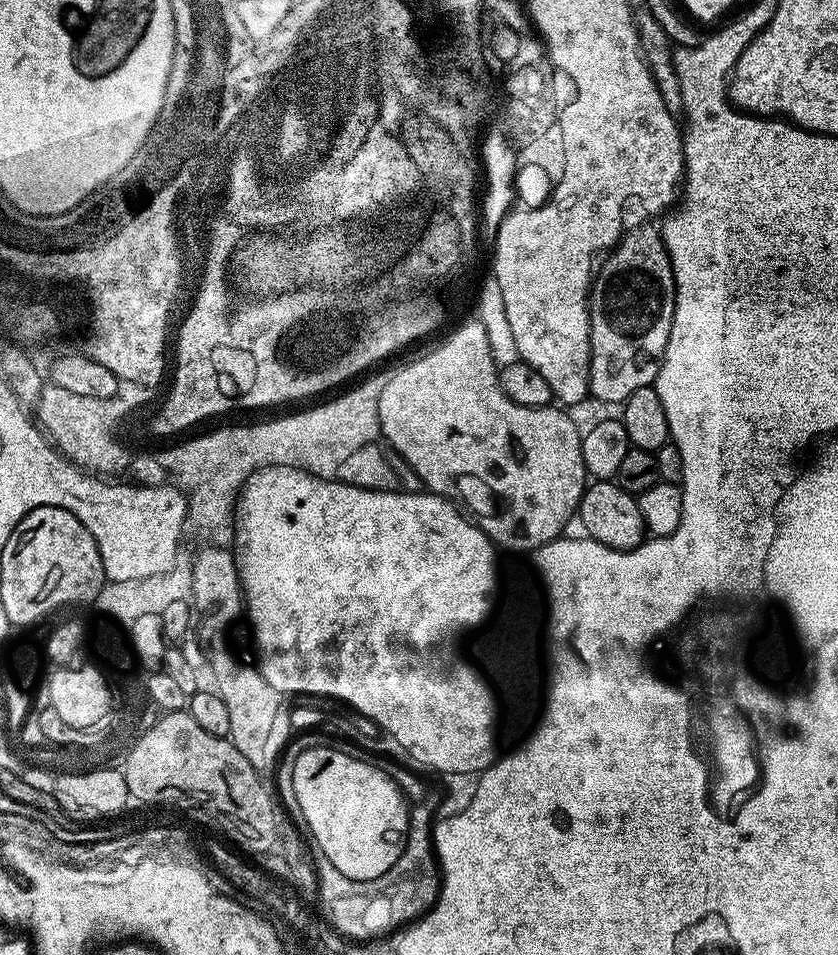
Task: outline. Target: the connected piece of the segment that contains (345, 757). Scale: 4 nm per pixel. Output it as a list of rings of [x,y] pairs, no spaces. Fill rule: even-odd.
[[[325,746],[318,749],[308,749],[304,753],[298,755],[294,762],[293,772],[293,790],[294,794],[299,798],[300,804],[304,804],[304,812],[308,812],[308,820],[312,820],[310,827],[316,828],[316,836],[318,838],[318,846],[322,846],[324,852],[328,852],[328,856],[332,856],[332,860],[336,860],[336,864],[340,864],[342,874],[351,880],[370,880],[376,879],[389,870],[394,862],[397,862],[399,855],[402,854],[405,841],[405,833],[408,830],[408,809],[405,793],[402,791],[396,781],[385,773],[375,763],[370,764],[367,759],[359,760],[355,756],[341,752],[339,747]]]

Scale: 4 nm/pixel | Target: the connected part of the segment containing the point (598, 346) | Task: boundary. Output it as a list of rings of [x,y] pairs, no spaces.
[[[636,228],[625,231],[620,243],[609,253],[610,259],[599,269],[595,277],[594,285],[590,293],[590,311],[592,313],[592,357],[590,358],[590,370],[588,371],[588,390],[591,399],[601,400],[604,404],[623,405],[624,401],[634,394],[634,390],[655,385],[656,376],[660,373],[660,365],[664,362],[664,351],[670,338],[670,326],[672,325],[672,315],[674,314],[674,302],[676,301],[676,284],[672,281],[672,261],[668,259],[668,249],[664,246],[664,237],[659,231],[652,228]]]

